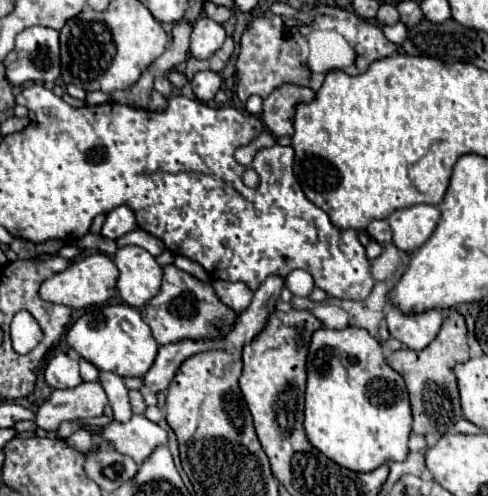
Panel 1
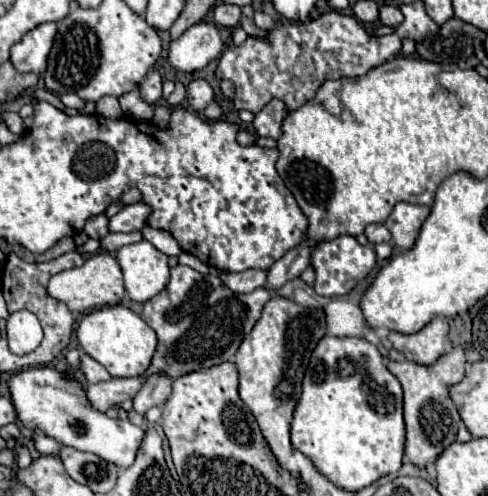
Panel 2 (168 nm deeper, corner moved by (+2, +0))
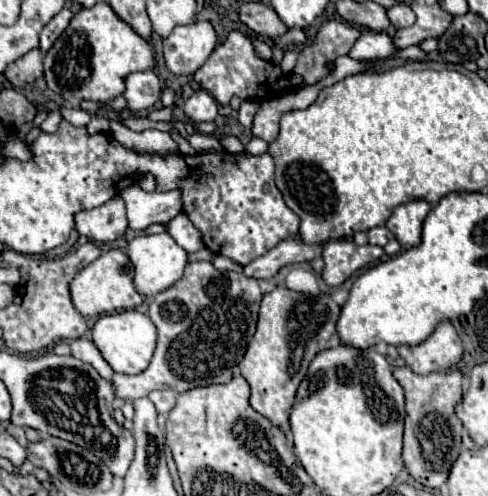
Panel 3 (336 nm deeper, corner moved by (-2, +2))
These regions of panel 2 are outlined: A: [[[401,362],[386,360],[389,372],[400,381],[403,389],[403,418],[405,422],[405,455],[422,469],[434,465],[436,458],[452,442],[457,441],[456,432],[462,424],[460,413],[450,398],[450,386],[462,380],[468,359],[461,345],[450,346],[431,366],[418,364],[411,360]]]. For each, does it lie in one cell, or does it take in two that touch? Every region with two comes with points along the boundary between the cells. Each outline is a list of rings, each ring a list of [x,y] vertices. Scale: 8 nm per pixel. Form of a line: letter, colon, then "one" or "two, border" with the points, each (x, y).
A: one

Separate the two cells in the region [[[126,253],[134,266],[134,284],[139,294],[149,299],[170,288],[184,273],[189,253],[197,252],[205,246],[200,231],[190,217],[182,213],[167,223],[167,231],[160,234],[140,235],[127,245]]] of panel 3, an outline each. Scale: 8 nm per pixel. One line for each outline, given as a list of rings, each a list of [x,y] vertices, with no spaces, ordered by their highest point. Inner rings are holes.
[[[182,213],[173,218],[172,221],[168,221],[167,231],[176,243],[188,253],[197,252],[205,246],[200,231],[194,226],[186,213]]]
[[[168,231],[137,236],[127,246],[126,253],[130,257],[135,271],[134,284],[138,293],[143,294],[146,299],[156,296],[180,280],[186,263],[189,262],[188,251],[179,246]]]

